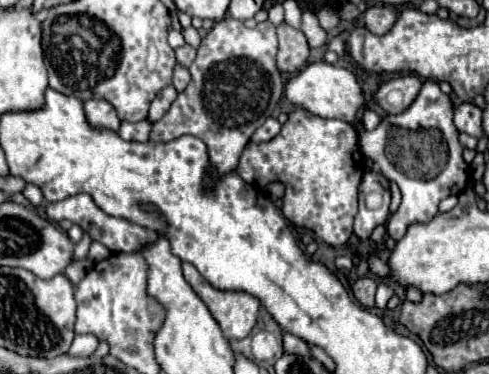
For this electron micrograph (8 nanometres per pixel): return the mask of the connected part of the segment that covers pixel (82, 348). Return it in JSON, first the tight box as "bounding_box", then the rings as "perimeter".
{"bounding_box":[68,335,98,357],"perimeter":[[[76,335],[70,349],[68,349],[68,355],[74,355],[74,357],[90,357],[98,347],[98,339],[94,335]]]}

